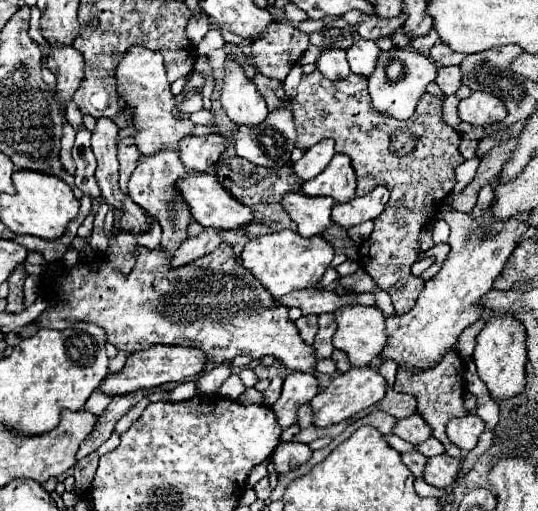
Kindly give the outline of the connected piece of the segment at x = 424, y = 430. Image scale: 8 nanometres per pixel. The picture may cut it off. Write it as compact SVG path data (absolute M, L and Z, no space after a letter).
M412 414L408 418L398 420L398 424L392 432L398 434L402 440L410 442L410 444L420 444L420 442L424 442L426 438L432 436L430 426L426 424L426 420L420 414Z

